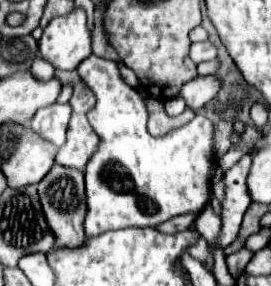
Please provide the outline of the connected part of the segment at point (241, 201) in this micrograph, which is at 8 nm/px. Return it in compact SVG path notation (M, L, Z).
M243 156L233 168L223 172L221 182L225 186L225 198L221 202L221 232L215 240L217 248L227 248L237 238L243 214L251 204L245 184L249 166L251 166L251 156Z

